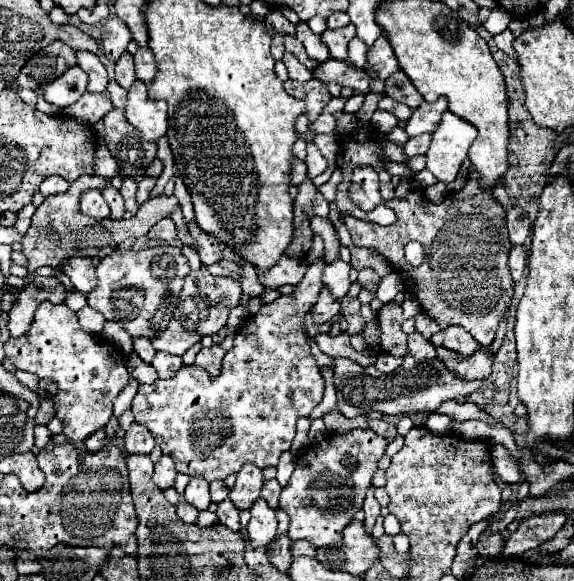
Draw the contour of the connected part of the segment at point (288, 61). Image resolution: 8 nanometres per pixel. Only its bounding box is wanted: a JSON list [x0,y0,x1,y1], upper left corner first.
[283,52,313,82]

